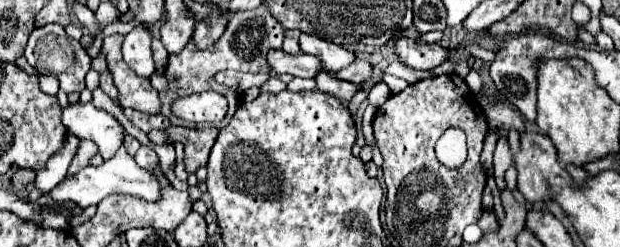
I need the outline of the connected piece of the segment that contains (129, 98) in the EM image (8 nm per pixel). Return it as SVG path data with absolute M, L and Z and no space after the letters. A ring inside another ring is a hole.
M109 35L109 37L103 39L103 51L107 53L107 65L109 65L109 71L113 75L113 83L117 87L117 91L119 91L119 105L123 109L129 107L129 109L137 109L137 111L143 111L143 113L157 113L159 111L159 95L157 95L157 91L151 87L149 79L135 75L127 67L127 63L121 57L121 51L119 51L121 43L123 43L123 35Z

